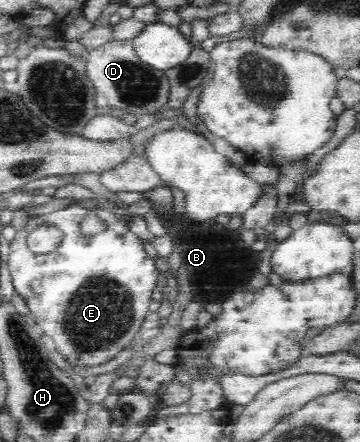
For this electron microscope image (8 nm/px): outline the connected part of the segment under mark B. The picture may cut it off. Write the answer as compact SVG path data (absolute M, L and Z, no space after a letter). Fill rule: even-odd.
M151 203L151 212L155 213L163 224L166 234L171 237L172 252L166 258L170 268L175 270L173 277L177 281L177 295L171 302L172 312L167 317L168 322L162 325L162 331L156 338L149 339L141 348L141 352L133 352L131 359L115 369L113 372L123 376L128 370L140 368L145 358L154 357L155 354L165 349L177 349L182 335L180 319L187 304L191 301L205 306L208 302L223 303L236 292L253 294L257 290L263 290L265 286L271 286L275 290L281 290L286 286L286 282L280 286L274 286L269 283L268 277L259 272L258 264L261 260L261 252L246 248L241 235L236 230L231 230L219 224L214 218L208 221L195 222L187 214L179 215L175 207L171 206L168 214L159 212L159 208ZM210 227L212 232L210 234Z

